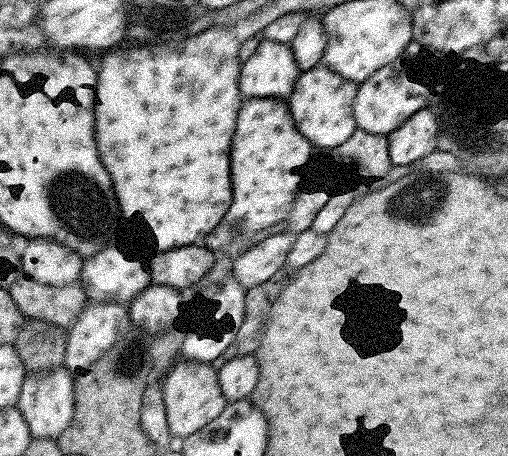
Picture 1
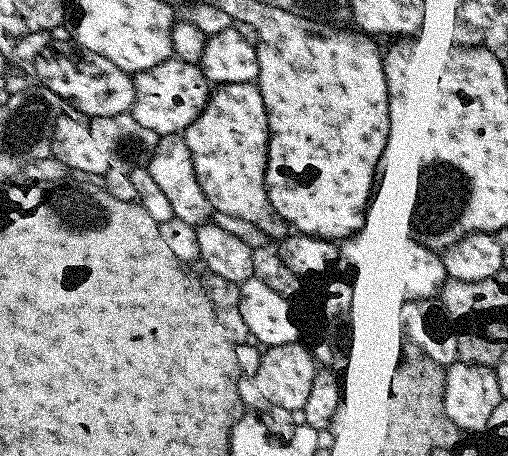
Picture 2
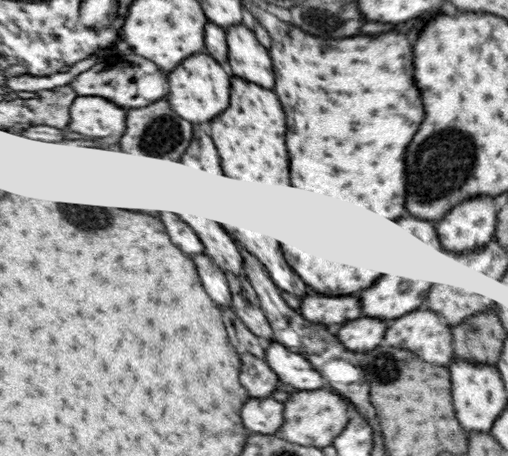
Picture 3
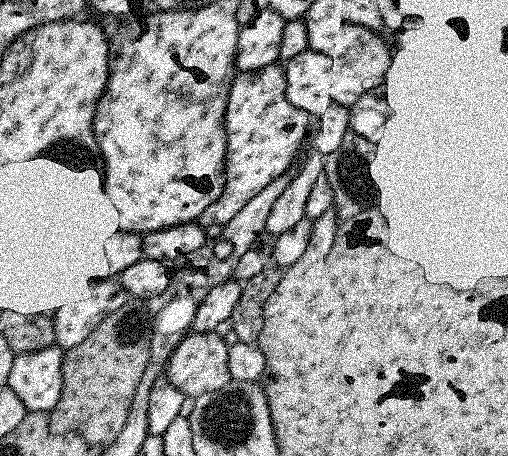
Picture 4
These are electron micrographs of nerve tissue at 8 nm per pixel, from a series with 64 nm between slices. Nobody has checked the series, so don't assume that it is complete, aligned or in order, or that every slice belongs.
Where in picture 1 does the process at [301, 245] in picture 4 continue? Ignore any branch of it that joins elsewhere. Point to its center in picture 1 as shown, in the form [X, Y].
[308, 246]

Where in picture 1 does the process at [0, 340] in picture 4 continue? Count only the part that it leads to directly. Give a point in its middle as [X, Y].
[2, 382]

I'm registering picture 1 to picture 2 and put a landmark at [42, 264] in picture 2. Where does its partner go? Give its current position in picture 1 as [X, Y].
[445, 257]

